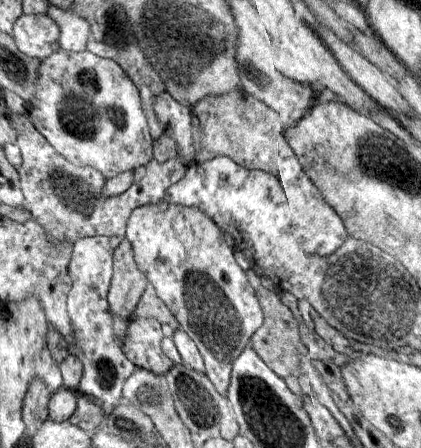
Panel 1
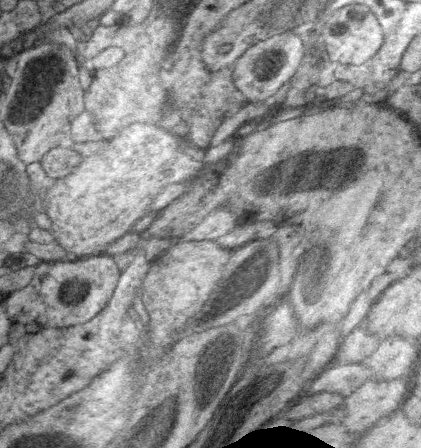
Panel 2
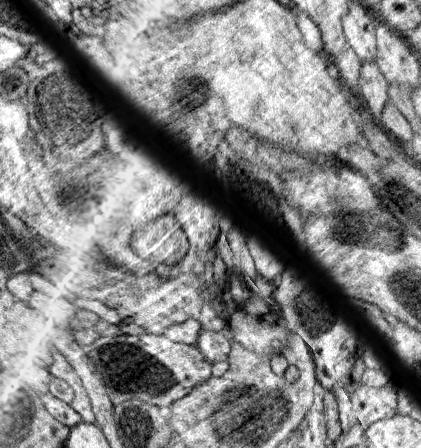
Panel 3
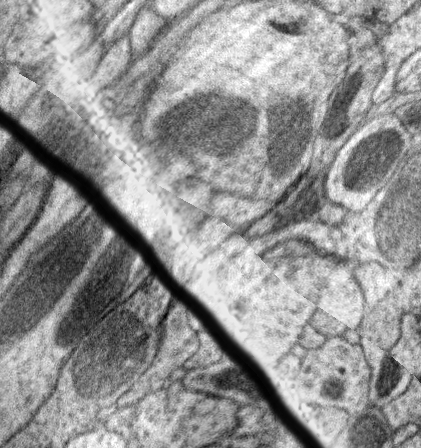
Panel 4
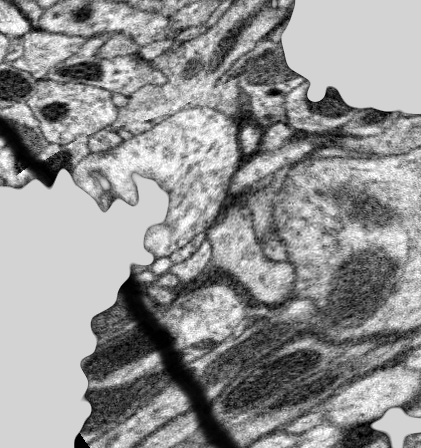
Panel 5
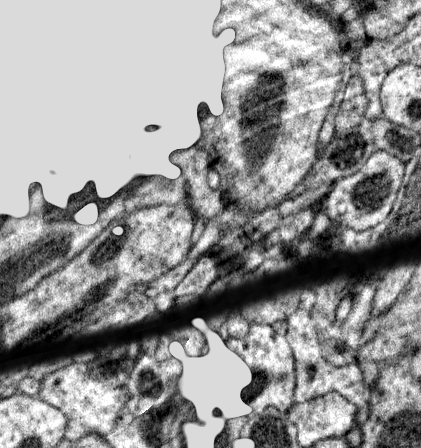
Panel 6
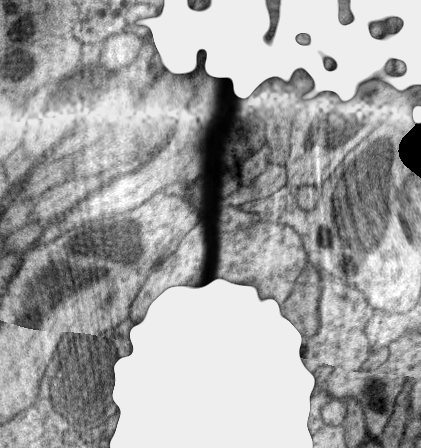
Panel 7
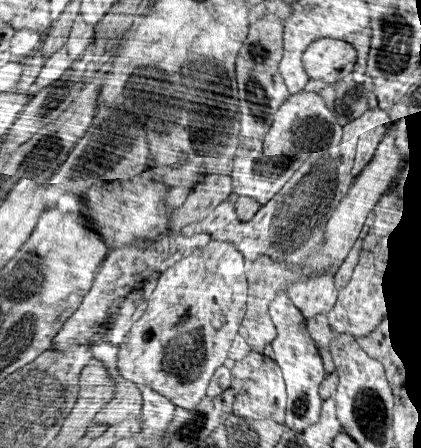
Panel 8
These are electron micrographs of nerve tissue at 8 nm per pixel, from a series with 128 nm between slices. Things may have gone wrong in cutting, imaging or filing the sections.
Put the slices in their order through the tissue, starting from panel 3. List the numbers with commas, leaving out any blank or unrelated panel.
3, 2, 6, 5, 4, 8, 7, 1

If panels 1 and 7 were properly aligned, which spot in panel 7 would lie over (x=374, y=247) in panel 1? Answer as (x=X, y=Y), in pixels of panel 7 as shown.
(x=107, y=330)

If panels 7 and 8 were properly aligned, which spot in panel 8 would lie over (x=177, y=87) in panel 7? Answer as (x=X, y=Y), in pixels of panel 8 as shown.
(x=60, y=100)

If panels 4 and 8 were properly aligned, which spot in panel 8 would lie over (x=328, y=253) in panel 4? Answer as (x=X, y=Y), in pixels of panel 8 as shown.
(x=226, y=246)

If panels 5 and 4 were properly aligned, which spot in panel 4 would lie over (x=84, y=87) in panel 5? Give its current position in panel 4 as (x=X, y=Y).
(x=363, y=367)

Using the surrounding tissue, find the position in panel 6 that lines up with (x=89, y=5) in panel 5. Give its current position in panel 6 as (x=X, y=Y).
(x=376, y=397)

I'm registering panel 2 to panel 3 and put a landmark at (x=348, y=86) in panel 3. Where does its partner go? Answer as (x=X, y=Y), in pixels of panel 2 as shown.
(x=354, y=337)

